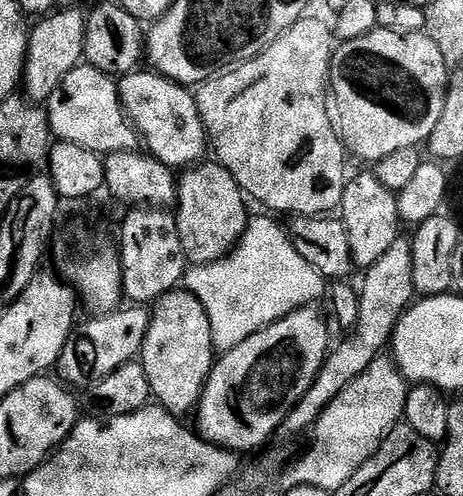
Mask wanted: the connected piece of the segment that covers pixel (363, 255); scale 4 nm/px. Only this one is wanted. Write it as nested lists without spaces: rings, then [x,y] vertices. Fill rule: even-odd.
[[[375,171],[360,172],[344,185],[342,202],[338,209],[339,219],[344,221],[346,238],[350,238],[350,254],[357,269],[366,270],[394,246],[401,235],[402,221],[398,214],[397,193],[390,191],[382,182],[378,182]]]

